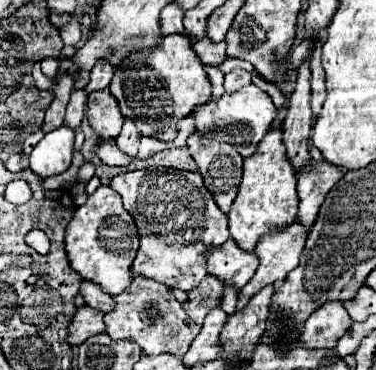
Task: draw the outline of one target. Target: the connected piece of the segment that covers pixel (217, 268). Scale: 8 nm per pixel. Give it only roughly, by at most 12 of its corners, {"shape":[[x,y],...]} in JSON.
{"shape":[[234,240],[214,248],[206,272],[236,292],[252,278],[256,254]]}

